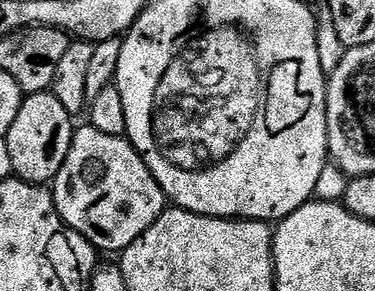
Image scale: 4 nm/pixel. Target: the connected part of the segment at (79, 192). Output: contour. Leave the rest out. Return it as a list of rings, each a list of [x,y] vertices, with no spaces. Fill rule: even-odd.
[[[91,126],[77,127],[72,133],[70,154],[66,154],[62,170],[51,181],[50,191],[64,225],[89,240],[97,253],[123,252],[164,213],[164,192],[140,156],[124,136],[102,134]]]

